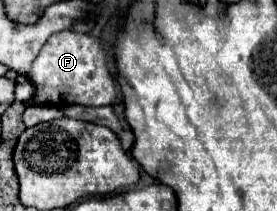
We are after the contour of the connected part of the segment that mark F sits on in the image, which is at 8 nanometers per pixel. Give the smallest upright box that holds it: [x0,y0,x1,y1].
[26,30,116,108]

